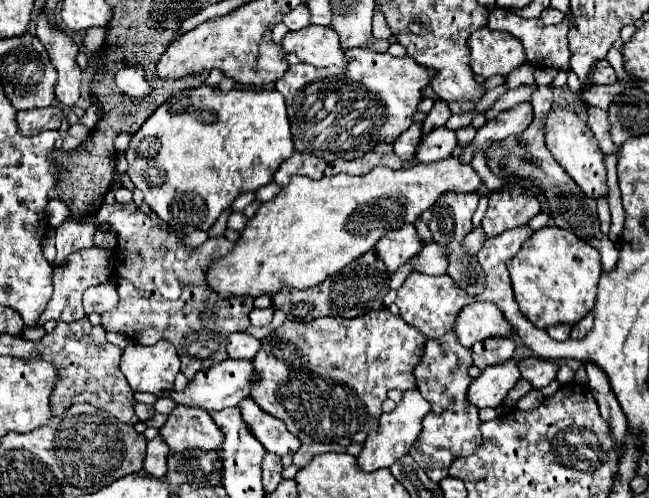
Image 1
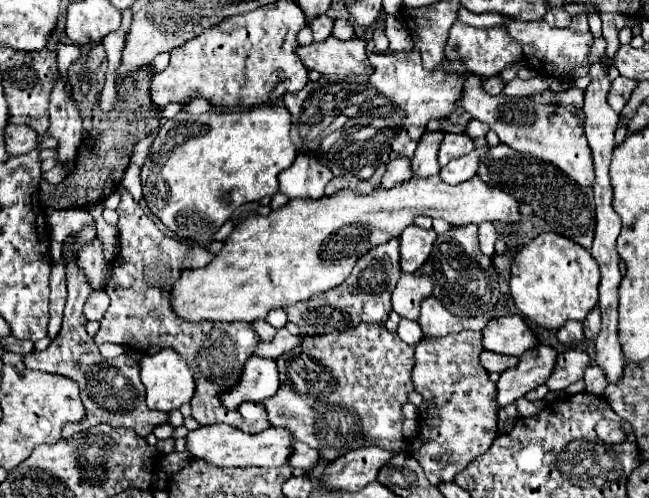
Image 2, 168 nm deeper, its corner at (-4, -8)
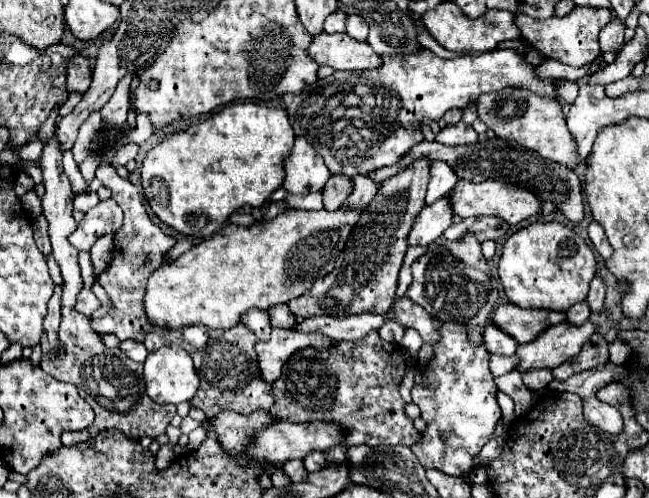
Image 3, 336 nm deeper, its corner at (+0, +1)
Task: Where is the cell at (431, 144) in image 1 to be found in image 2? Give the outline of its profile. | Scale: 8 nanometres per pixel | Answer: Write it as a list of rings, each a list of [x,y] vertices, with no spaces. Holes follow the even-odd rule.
[[[446,132],[444,140],[440,144],[440,152],[438,152],[438,162],[444,168],[450,160],[460,158],[464,154],[468,154],[474,148],[472,138],[466,134],[454,134],[454,132]]]

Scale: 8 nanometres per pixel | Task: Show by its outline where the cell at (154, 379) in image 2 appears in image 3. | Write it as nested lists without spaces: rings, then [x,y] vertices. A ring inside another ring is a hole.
[[[180,345],[150,353],[144,361],[144,381],[150,399],[158,405],[190,401],[200,385],[192,357]]]

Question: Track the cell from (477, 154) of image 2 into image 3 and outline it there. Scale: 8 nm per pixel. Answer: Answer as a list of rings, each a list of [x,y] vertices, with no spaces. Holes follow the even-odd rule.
[[[434,161],[430,165],[430,183],[426,193],[426,203],[434,203],[436,199],[444,197],[456,185],[456,181],[458,181],[456,173],[444,161]]]

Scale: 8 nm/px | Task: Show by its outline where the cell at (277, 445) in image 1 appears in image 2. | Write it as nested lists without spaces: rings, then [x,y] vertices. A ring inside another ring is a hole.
[[[296,442],[296,448],[292,448],[292,460],[288,460],[288,464],[292,468],[310,470],[310,468],[314,468],[314,464],[316,464],[318,458],[320,458],[320,454],[316,450],[308,448],[308,444]]]

